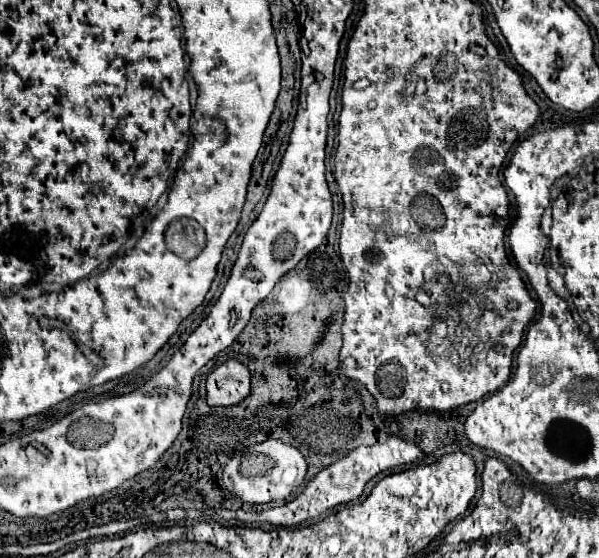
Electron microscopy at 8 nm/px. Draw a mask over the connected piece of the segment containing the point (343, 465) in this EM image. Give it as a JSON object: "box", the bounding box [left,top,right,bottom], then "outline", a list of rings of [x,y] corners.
{"box":[259,436,425,528],"outline":[[[389,436],[387,442],[375,444],[375,446],[359,446],[355,450],[351,450],[343,460],[339,460],[339,462],[327,466],[325,470],[321,470],[297,498],[293,498],[291,502],[283,504],[283,506],[275,506],[275,508],[269,508],[269,510],[261,512],[259,520],[261,522],[271,522],[273,526],[291,528],[291,526],[297,526],[305,520],[319,518],[327,510],[331,510],[339,504],[347,504],[351,500],[357,500],[363,494],[365,484],[373,476],[377,476],[379,472],[391,470],[395,466],[405,466],[405,464],[411,464],[411,462],[417,462],[417,460],[423,460],[423,458],[425,458],[425,452],[417,444],[413,444],[409,440],[403,440],[401,436]]]}

